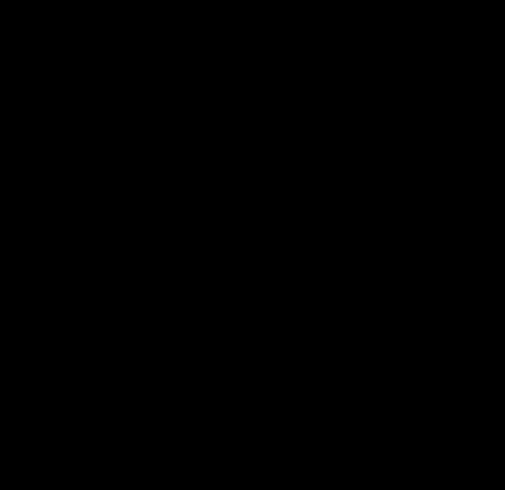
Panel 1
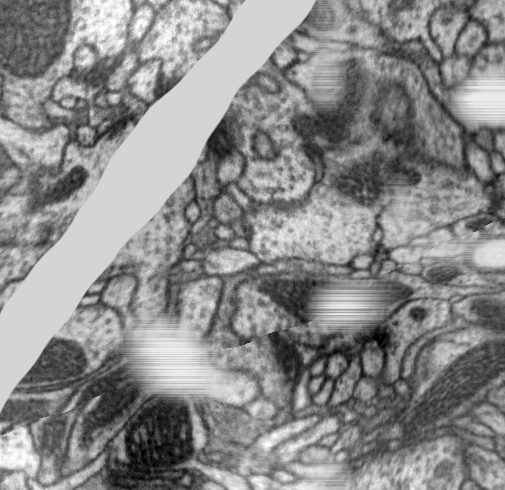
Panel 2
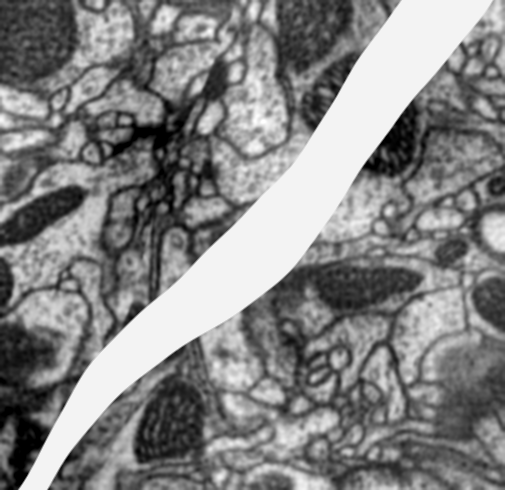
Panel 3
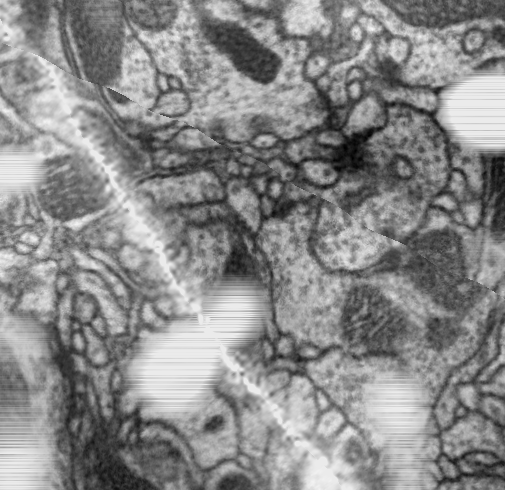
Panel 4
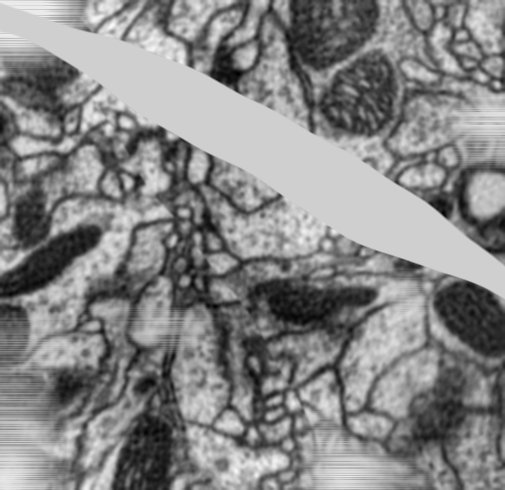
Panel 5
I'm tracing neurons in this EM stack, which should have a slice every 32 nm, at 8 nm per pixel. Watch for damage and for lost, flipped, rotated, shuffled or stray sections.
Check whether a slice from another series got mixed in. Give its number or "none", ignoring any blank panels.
none

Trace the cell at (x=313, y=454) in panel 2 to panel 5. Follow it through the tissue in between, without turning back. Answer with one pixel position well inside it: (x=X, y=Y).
(x=272, y=489)

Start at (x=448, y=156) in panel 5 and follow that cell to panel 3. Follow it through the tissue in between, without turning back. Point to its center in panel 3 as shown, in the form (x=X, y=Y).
(x=466, y=200)

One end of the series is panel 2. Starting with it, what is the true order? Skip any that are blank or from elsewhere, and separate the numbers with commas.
2, 4, 3, 5

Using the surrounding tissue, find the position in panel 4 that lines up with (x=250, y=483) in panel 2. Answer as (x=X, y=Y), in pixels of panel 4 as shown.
(x=48, y=260)

